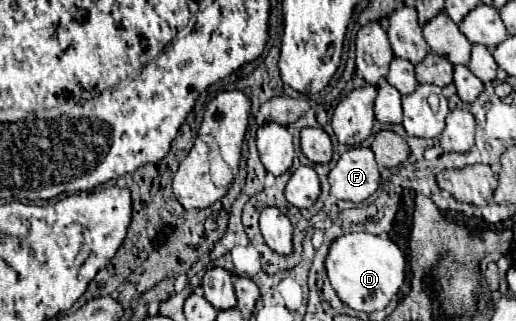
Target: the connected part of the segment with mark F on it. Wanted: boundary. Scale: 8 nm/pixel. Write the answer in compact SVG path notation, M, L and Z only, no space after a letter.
M354 147L342 153L336 167L330 171L328 181L336 199L352 203L366 201L380 187L380 171L372 149Z

